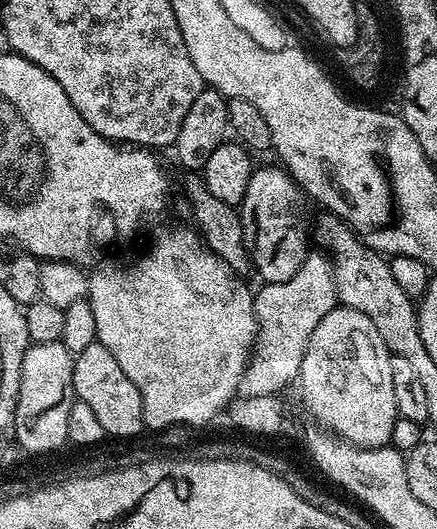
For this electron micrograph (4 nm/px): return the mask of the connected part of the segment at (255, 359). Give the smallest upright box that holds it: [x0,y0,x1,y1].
[237,250,339,397]

